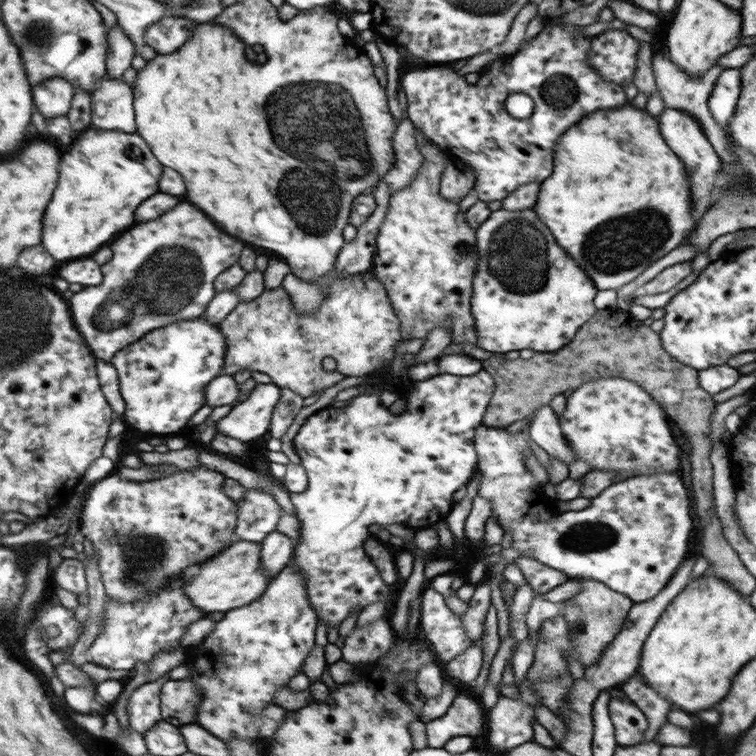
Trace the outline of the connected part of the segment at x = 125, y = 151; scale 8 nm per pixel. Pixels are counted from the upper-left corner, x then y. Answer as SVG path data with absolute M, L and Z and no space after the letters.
M91 128L86 131L86 134L82 134L82 138L76 142L74 150L64 156L64 174L62 174L62 180L60 180L60 186L58 186L58 192L56 192L56 198L52 200L52 206L48 208L48 226L46 226L46 230L44 230L44 246L46 246L48 252L50 252L56 260L60 260L60 262L74 262L74 260L78 260L78 258L94 256L100 248L104 248L104 246L108 246L110 242L114 242L116 238L120 238L126 230L130 230L130 228L136 224L136 210L140 208L140 204L146 202L150 196L154 196L154 194L160 192L160 178L162 178L162 172L164 172L164 164L156 158L156 154L152 152L152 147L148 146L148 142L138 133L124 133L96 128Z

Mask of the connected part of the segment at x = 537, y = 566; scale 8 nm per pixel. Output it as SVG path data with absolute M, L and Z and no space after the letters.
M521 555L516 558L515 563L536 594L544 594L569 579L564 572L546 566L532 557L525 558Z

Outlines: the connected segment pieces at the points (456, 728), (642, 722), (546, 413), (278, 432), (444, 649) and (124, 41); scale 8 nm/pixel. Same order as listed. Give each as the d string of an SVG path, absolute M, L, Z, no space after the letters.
M462 690L444 716L428 721L427 746L442 748L454 736L487 736L487 711L471 691Z
M612 697L608 713L614 725L614 738L618 745L627 747L642 743L648 721L639 706L630 699Z
M550 405L540 406L530 417L529 434L531 438L545 450L549 456L558 458L564 464L572 464L576 460L574 451L570 449L564 433L560 428L558 415Z
M281 388L280 402L275 406L271 418L271 426L268 430L271 438L284 438L288 428L292 426L296 414L303 407L304 397L300 393L294 392L288 388Z
M434 588L421 594L419 632L434 646L434 654L445 665L466 648L479 645L464 633L461 614L449 609L447 599Z
M121 23L110 28L109 78L123 80L136 58L136 42Z

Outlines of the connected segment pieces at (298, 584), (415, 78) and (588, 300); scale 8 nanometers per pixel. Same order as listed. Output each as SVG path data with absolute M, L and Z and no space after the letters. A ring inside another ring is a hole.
M291 561L252 605L223 615L210 636L198 645L203 660L189 677L202 688L204 696L197 723L227 743L238 738L254 742L264 737L260 736L256 718L262 718L268 704L274 705L274 694L292 676L302 673L304 660L314 649L318 618L308 602L308 583L295 567Z
M558 6L555 9L554 14L550 16L548 20L545 20L546 26L534 36L534 38L528 43L519 48L519 50L512 54L512 56L507 56L500 58L498 61L494 61L489 66L489 71L482 76L476 84L468 84L465 78L457 74L453 68L448 68L448 66L411 66L402 74L402 78L399 80L399 86L403 91L403 94L406 95L407 107L406 112L408 119L412 122L412 125L417 129L423 136L429 139L429 142L436 144L443 151L447 157L456 159L464 162L468 168L474 170L476 174L476 186L474 192L477 194L480 201L489 203L491 201L502 201L504 198L507 198L511 193L516 190L522 184L530 184L530 182L542 182L546 180L550 174L552 174L552 168L554 168L554 148L558 140L562 137L562 134L572 126L572 124L577 124L580 122L580 118L584 118L586 114L590 112L596 112L596 110L614 110L622 109L625 105L630 103L625 96L622 86L616 85L613 83L606 83L594 70L589 66L588 53L591 52L592 46L592 36L586 32L586 36L582 38L582 32L580 32L580 27L554 22L554 19L560 16L564 16L564 10L562 6ZM515 93L521 93L527 96L530 96L533 101L533 113L530 117L525 119L514 118L514 116L508 114L506 111L505 103L507 99Z
M500 209L491 212L490 218L477 228L476 234L478 234L476 238L476 245L478 245L478 266L476 266L474 289L472 290L471 312L476 322L475 330L479 338L478 347L495 354L506 354L511 350L524 349L532 349L537 353L553 354L557 350L566 348L574 340L575 334L579 332L579 329L598 312L597 297L599 288L592 282L592 278L588 276L587 272L582 272L578 268L578 264L554 242L550 230L538 220L538 216L534 214L534 210L526 210L526 212L524 210L522 212L506 212L506 210Z

